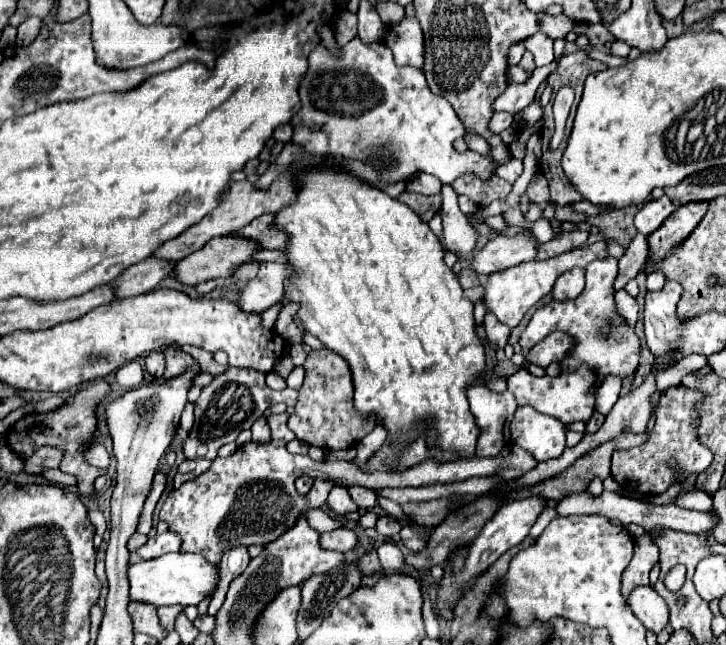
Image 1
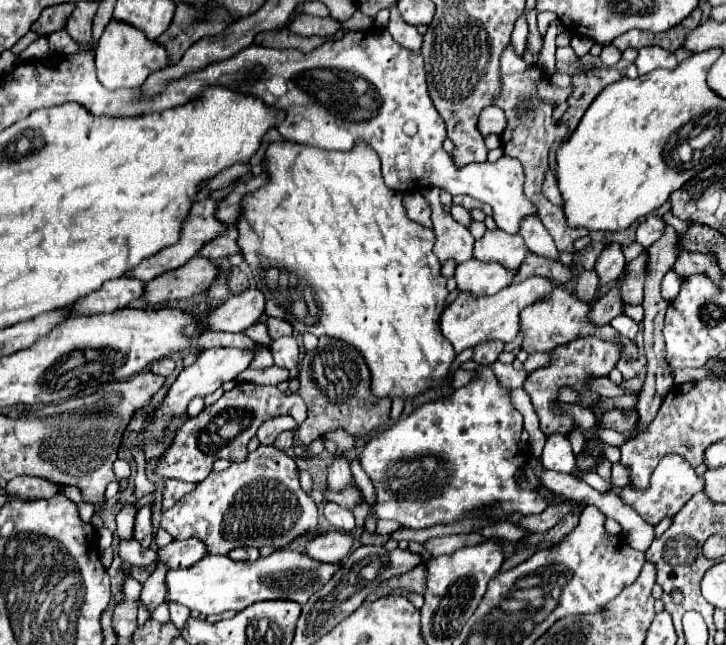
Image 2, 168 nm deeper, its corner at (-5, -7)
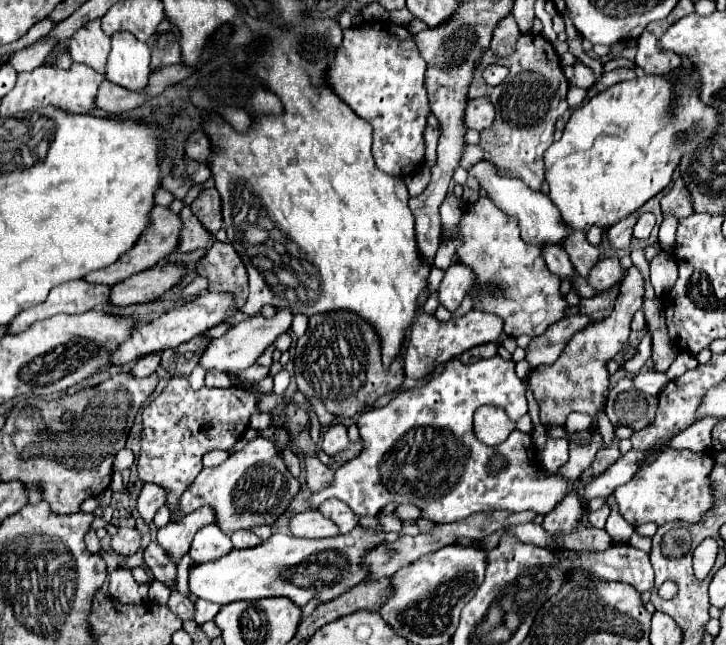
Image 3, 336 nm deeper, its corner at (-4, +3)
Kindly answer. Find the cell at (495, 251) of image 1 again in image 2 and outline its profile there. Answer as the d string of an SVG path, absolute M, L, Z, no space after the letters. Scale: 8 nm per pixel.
M470 259L456 267L456 289L460 293L470 293L472 297L494 295L502 287L506 287L518 271L506 271L498 267L498 263L478 263L478 259Z

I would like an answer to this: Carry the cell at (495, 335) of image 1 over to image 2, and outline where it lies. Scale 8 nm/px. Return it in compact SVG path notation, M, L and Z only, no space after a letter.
M498 341L478 345L478 347L474 349L472 361L476 361L478 365L492 365L492 363L498 359L498 355L500 355L500 351L502 351L502 349L504 349L504 345L502 345L502 343L498 343Z

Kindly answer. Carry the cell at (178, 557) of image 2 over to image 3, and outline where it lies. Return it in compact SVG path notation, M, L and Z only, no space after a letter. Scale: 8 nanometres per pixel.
M207 525L205 529L199 529L195 533L189 555L195 563L205 563L229 553L231 549L231 539L225 533L221 533L217 525Z

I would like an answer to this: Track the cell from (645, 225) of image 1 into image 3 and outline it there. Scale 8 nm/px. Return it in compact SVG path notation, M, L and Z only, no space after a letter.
M643 213L637 223L635 223L635 229L633 229L633 237L637 239L647 239L649 233L653 231L655 227L655 215L653 213Z

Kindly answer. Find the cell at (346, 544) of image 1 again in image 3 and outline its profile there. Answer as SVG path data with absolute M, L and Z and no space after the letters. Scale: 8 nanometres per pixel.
M305 511L291 517L291 531L295 537L303 539L327 539L339 535L337 525L323 517L319 511Z

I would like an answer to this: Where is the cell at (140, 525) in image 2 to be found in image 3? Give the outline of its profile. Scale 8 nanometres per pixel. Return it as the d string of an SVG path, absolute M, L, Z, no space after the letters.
M121 527L111 541L113 551L121 555L135 555L141 547L141 533L137 527Z

